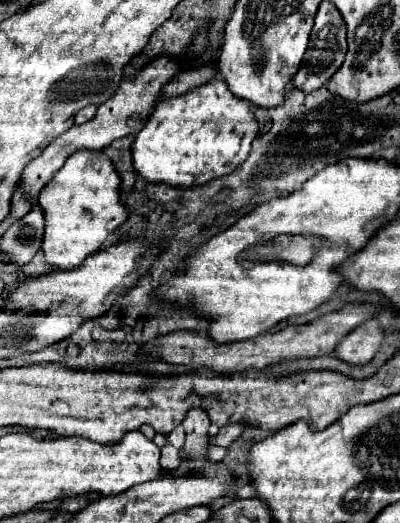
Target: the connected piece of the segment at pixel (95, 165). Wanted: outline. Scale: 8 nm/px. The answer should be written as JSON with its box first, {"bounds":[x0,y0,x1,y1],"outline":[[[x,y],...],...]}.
{"bounds":[38,149,128,269],"outline":[[[82,149],[70,155],[64,167],[54,173],[40,191],[38,205],[46,221],[42,249],[54,269],[72,269],[80,265],[88,255],[100,251],[108,235],[128,219],[128,211],[120,199],[118,171],[102,151]]]}

